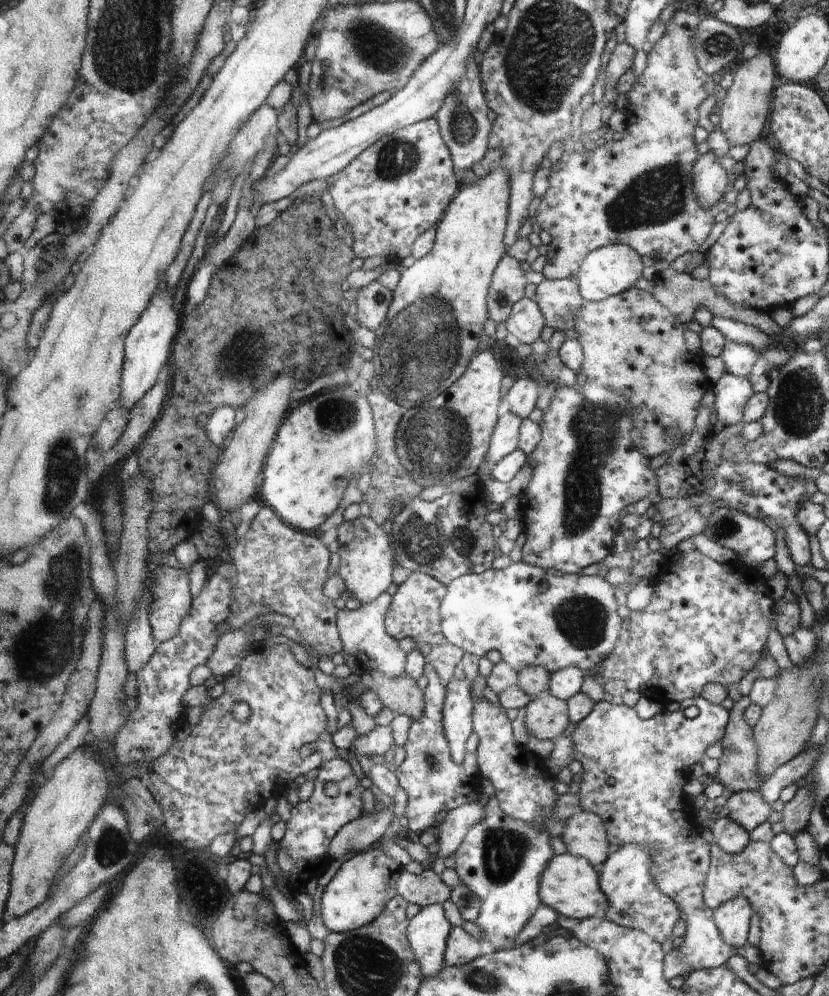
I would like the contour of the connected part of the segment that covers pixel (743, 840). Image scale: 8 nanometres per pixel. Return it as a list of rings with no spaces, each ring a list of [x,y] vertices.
[[[719,816],[711,826],[711,836],[713,836],[713,844],[717,844],[723,852],[731,856],[743,852],[751,842],[751,836],[743,826],[739,826],[731,818],[719,818]]]

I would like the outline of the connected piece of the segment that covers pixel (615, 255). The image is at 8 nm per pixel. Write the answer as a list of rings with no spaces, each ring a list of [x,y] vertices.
[[[607,244],[605,248],[599,248],[599,252],[591,252],[591,256],[587,256],[587,260],[581,262],[579,272],[573,280],[579,288],[579,296],[585,302],[601,302],[611,296],[619,296],[621,292],[627,292],[639,278],[639,274],[641,274],[641,262],[639,254],[633,248],[623,244]]]

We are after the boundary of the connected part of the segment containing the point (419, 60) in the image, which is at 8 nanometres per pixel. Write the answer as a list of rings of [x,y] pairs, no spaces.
[[[377,2],[367,6],[335,6],[331,8],[329,16],[325,16],[325,22],[321,24],[323,30],[319,32],[319,46],[315,52],[315,58],[311,64],[315,64],[313,76],[311,76],[311,110],[321,120],[331,118],[343,118],[347,112],[351,112],[355,106],[365,104],[369,98],[377,96],[379,92],[389,92],[395,96],[415,76],[415,72],[439,52],[441,42],[435,32],[435,22],[429,16],[429,12],[423,8],[421,2]]]

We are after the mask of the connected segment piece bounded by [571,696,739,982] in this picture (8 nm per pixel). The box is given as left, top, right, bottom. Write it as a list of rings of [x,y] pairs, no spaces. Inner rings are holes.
[[[703,696],[689,698],[681,702],[681,708],[677,712],[657,712],[653,718],[643,720],[637,716],[633,708],[617,706],[611,702],[595,702],[593,710],[587,718],[583,718],[575,732],[571,734],[571,740],[575,744],[575,758],[581,764],[581,786],[579,786],[579,808],[581,812],[595,812],[603,818],[607,826],[607,836],[613,844],[613,848],[619,848],[623,844],[641,844],[651,850],[651,878],[655,880],[655,886],[663,894],[667,894],[681,912],[681,918],[685,920],[685,934],[683,942],[677,950],[671,950],[665,958],[665,980],[679,978],[681,974],[697,972],[697,970],[715,970],[723,968],[725,962],[731,956],[739,956],[739,950],[723,936],[717,926],[713,926],[715,920],[711,920],[713,910],[705,906],[703,902],[703,878],[709,870],[709,844],[703,840],[703,826],[695,820],[695,814],[691,812],[691,804],[687,804],[687,780],[691,780],[691,768],[699,764],[703,758],[707,758],[707,748],[711,748],[715,742],[721,742],[725,734],[725,724],[729,722],[729,712],[721,708],[721,704],[711,704]],[[687,706],[697,708],[695,718],[685,718],[683,710]],[[605,778],[613,778],[613,784],[605,784]]]

